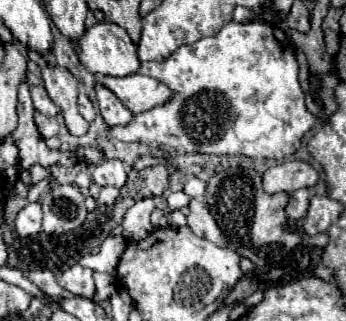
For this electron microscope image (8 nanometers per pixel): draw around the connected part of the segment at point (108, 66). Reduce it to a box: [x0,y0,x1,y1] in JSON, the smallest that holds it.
[78,21,138,77]

